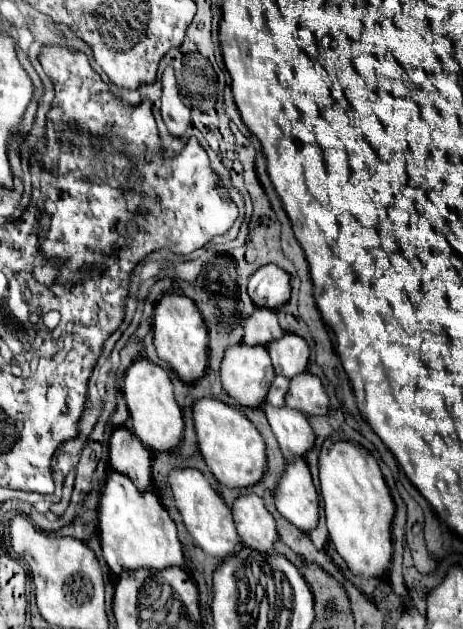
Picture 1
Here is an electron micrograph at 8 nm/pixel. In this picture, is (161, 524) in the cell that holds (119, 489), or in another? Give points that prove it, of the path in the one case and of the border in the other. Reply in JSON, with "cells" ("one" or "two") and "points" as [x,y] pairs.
{"cells":"one","points":[[130,512]]}

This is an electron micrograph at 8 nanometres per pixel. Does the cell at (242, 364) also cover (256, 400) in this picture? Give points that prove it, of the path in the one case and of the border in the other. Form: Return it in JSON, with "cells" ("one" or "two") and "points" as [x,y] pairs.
{"cells":"one","points":[[241,383]]}

